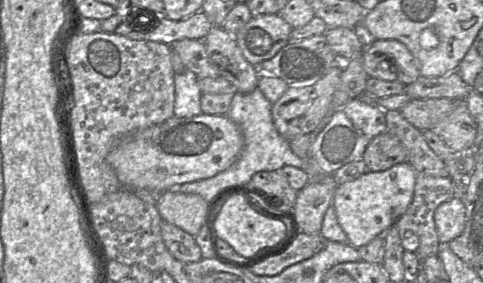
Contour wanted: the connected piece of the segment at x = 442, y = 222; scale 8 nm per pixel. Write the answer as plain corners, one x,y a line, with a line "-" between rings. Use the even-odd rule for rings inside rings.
454,197
437,207
434,221
439,241
447,244
461,235
464,230
465,204
460,197

